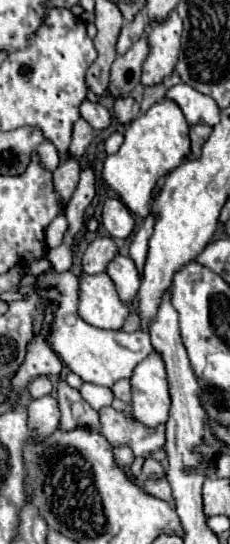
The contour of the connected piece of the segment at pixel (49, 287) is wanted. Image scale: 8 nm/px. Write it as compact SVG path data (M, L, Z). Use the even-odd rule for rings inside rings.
M48 271L36 277L36 297L44 301L44 311L54 309L54 319L48 325L48 343L64 365L74 371L82 381L112 387L120 379L128 379L134 367L150 355L154 349L150 337L144 331L126 333L126 331L104 331L84 323L76 311L78 305L78 277L72 271Z

